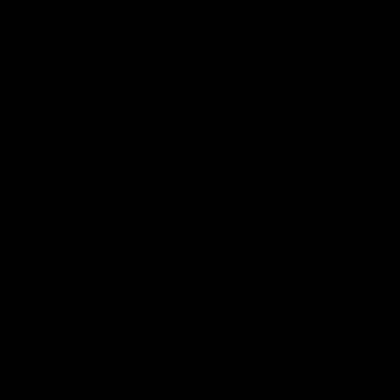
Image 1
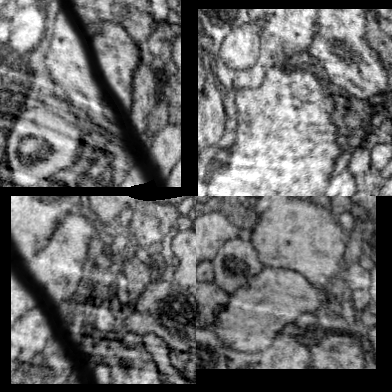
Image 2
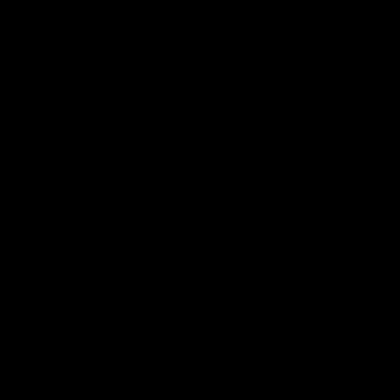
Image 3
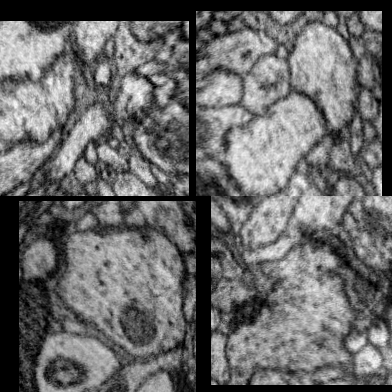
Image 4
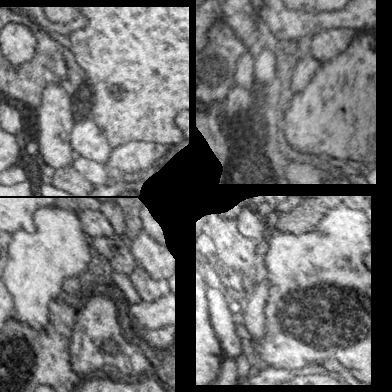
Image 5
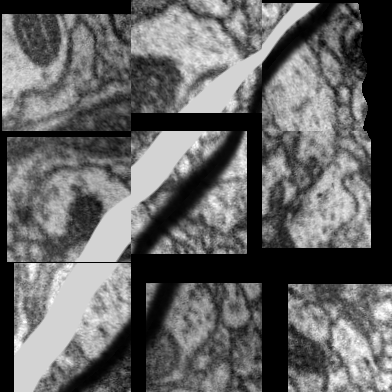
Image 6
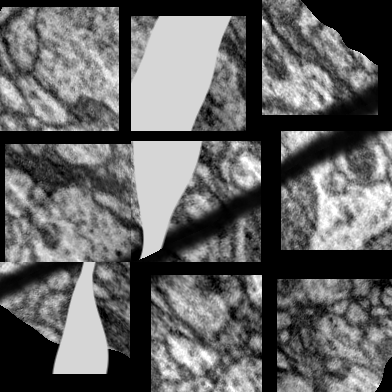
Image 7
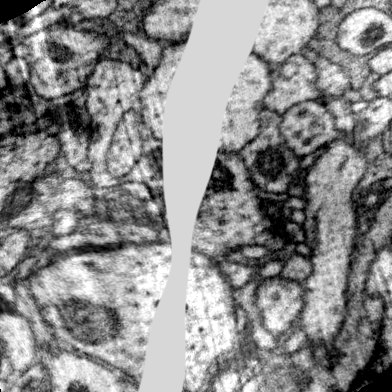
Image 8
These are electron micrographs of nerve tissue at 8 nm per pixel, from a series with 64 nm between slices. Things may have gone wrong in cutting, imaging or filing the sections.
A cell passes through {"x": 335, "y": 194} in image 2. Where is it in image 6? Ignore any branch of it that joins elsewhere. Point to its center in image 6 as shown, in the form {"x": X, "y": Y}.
{"x": 386, "y": 381}

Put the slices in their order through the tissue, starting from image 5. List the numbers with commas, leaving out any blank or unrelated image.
5, 7, 2, 4, 8, 6

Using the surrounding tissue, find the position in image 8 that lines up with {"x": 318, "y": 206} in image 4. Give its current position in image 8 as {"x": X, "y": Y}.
{"x": 108, "y": 101}

